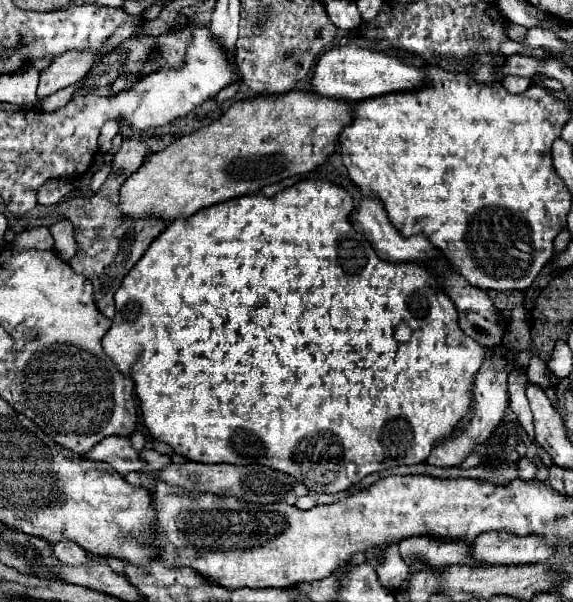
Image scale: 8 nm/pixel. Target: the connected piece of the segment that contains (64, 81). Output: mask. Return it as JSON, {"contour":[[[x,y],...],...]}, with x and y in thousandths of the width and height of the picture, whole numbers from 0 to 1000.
{"contour":[[[115,88],[87,105],[80,118],[70,121],[66,164],[77,164],[119,141],[136,138],[161,111],[161,88]]]}

